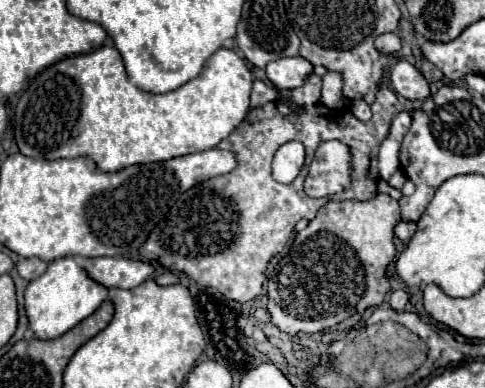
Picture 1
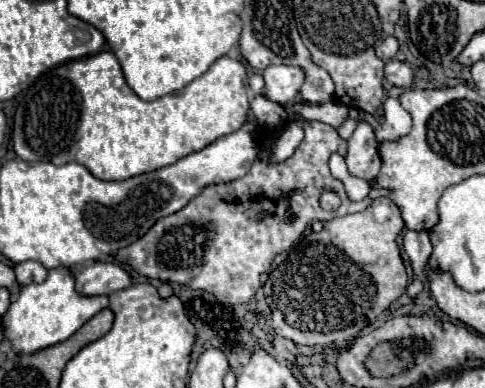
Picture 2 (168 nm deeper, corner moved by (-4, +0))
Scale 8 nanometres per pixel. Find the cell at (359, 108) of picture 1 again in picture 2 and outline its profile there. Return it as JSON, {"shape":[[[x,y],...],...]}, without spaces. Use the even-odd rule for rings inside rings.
{"shape":[[[361,122],[353,136],[347,140],[347,154],[345,162],[351,176],[359,178],[375,178],[379,174],[379,152],[373,128],[367,122]]]}

